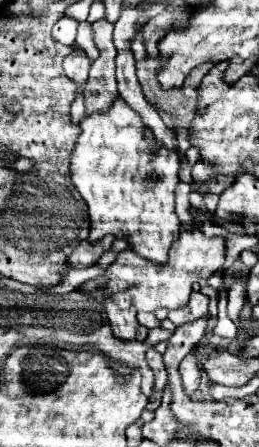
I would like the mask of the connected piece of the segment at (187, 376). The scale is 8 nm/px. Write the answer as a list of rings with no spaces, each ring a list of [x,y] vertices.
[[[196,346],[180,364],[180,374],[182,374],[182,384],[184,384],[184,392],[188,396],[192,396],[198,386],[200,386],[200,366],[198,366],[198,360],[200,360],[200,348],[202,346]]]

